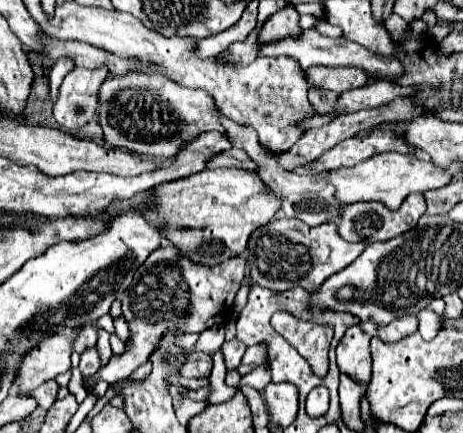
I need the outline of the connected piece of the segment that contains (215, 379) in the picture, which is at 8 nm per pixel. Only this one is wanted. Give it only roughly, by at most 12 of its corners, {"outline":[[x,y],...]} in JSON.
{"outline":[[218,351],[208,383],[206,403],[224,403],[236,389],[224,383],[226,367]]}

